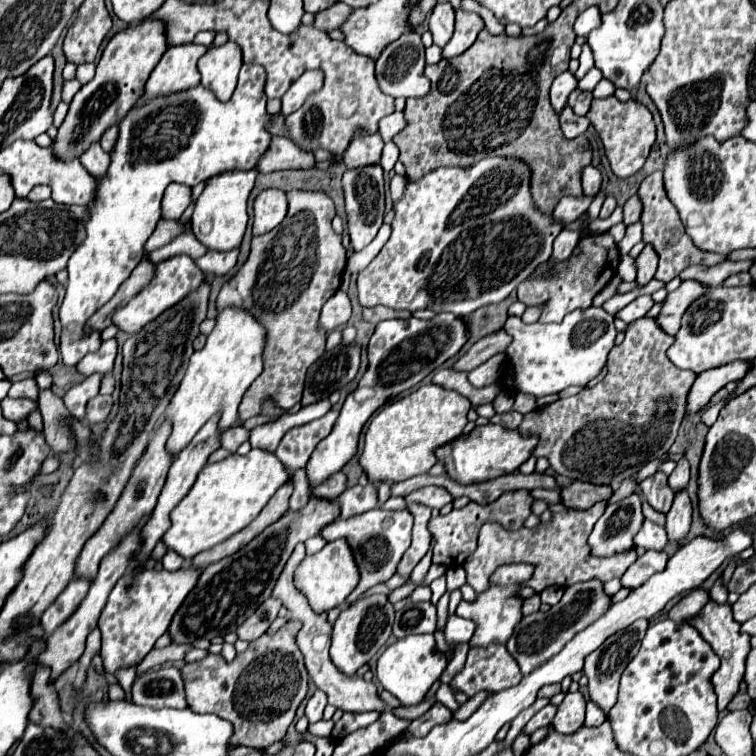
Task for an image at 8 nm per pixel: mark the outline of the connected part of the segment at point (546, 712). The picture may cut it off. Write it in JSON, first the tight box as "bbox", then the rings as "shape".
{"bbox":[525,703,557,733],"shape":[[[549,703],[549,705],[545,705],[537,715],[533,715],[533,719],[525,725],[525,733],[533,733],[535,729],[539,729],[539,727],[547,727],[547,723],[551,723],[551,719],[555,717],[555,713],[557,713],[557,705],[553,705],[553,703]]]}

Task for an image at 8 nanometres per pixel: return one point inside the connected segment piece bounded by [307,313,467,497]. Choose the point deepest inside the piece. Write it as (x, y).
(402, 352)

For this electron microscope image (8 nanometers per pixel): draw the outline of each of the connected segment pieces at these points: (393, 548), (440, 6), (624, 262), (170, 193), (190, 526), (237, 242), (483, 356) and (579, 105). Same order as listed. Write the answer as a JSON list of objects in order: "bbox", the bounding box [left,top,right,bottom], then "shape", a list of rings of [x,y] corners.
[{"bbox":[321,509,413,603],"shape":[[[371,509],[367,513],[361,513],[361,515],[355,515],[355,517],[349,517],[349,519],[337,519],[333,523],[329,523],[321,531],[321,535],[325,537],[325,541],[335,541],[339,537],[347,537],[347,541],[349,541],[349,545],[353,549],[355,561],[359,565],[361,583],[347,597],[345,603],[355,603],[355,599],[359,599],[363,591],[367,591],[373,585],[379,585],[379,583],[387,581],[395,573],[395,569],[397,569],[403,553],[409,547],[411,527],[413,527],[413,515],[409,511],[405,511],[405,509],[403,511]]]},{"bbox":[429,3,455,47],"shape":[[[437,3],[429,17],[429,31],[433,33],[433,43],[443,47],[455,31],[455,11],[451,3]]]},{"bbox":[617,255,637,282],"shape":[[[630,255],[622,256],[617,268],[617,273],[619,273],[619,276],[623,279],[624,282],[634,281],[637,275],[635,259]]]},{"bbox":[161,183,191,221],"shape":[[[171,183],[161,201],[163,217],[177,221],[189,203],[191,203],[191,187],[187,187],[183,183],[177,183],[177,185]]]},{"bbox":[163,449,291,561],"shape":[[[251,449],[247,455],[233,453],[219,463],[205,465],[191,491],[171,511],[171,527],[163,535],[165,545],[177,551],[185,561],[193,559],[197,553],[207,551],[245,529],[289,479],[291,473],[277,455],[263,449]]]},{"bbox":[191,169,255,251],"shape":[[[255,169],[251,171],[225,171],[217,177],[211,177],[205,191],[197,199],[191,223],[195,237],[211,251],[233,251],[241,247],[245,229],[247,229],[247,197],[255,183]]]},{"bbox":[453,329,511,371],"shape":[[[505,329],[493,331],[491,335],[485,335],[483,339],[479,339],[463,357],[457,359],[457,363],[453,367],[461,369],[461,371],[471,371],[477,365],[485,363],[489,357],[493,357],[497,353],[505,353],[509,341],[511,341],[511,337],[507,335]]]},{"bbox":[569,89,593,115],"shape":[[[575,89],[575,91],[569,95],[569,105],[571,105],[571,109],[573,109],[577,115],[587,115],[589,105],[591,105],[591,99],[593,99],[593,95],[591,95],[589,91]]]}]

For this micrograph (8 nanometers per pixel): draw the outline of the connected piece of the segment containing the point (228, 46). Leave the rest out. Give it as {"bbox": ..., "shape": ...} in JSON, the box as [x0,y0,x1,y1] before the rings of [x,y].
{"bbox":[199,41,241,101],"shape":[[[227,41],[221,47],[209,47],[207,53],[199,59],[201,85],[215,93],[219,101],[231,99],[237,87],[237,75],[241,69],[241,51],[239,45]]]}

